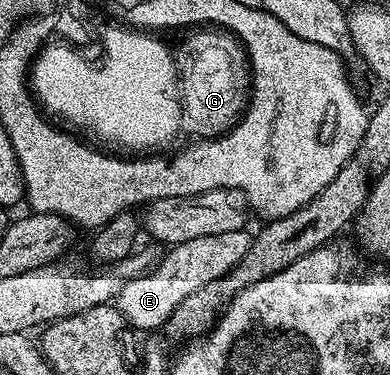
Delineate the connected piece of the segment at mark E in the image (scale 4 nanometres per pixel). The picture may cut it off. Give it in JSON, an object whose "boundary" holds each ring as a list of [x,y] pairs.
{"boundary":[[[243,229],[232,233],[216,233],[212,237],[195,237],[193,241],[173,244],[162,260],[155,262],[152,269],[129,279],[118,294],[116,306],[130,326],[142,331],[154,331],[165,328],[168,317],[196,289],[204,289],[208,281],[224,277],[248,253],[252,242],[249,230]]]}

